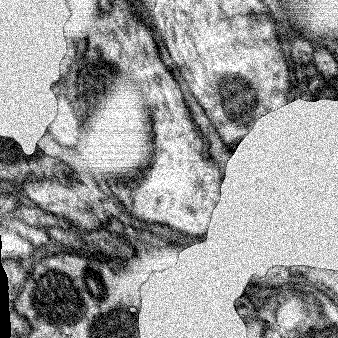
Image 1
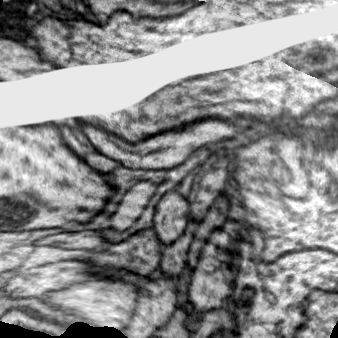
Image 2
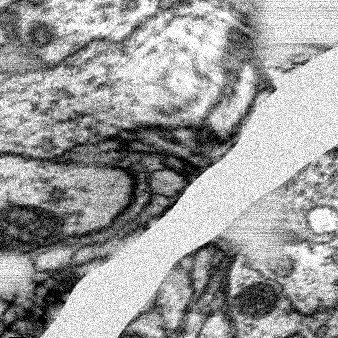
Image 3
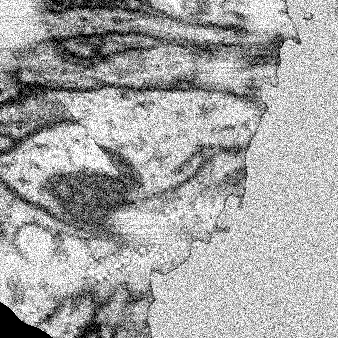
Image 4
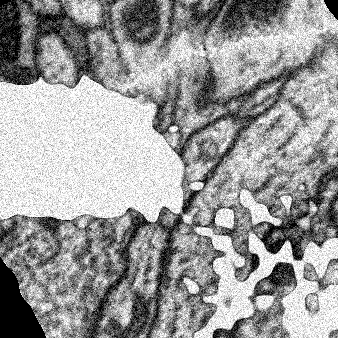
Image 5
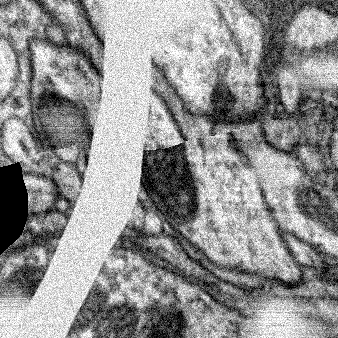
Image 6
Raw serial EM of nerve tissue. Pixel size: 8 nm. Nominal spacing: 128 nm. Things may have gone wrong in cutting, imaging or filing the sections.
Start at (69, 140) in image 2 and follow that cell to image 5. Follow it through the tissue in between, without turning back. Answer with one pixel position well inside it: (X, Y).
(259, 101)

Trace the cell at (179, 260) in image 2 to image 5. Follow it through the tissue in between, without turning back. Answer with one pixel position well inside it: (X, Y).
(105, 62)

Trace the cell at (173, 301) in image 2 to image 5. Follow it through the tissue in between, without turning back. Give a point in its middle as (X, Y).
(80, 3)

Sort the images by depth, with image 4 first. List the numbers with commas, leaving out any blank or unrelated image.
4, 6, 1, 3, 5, 2

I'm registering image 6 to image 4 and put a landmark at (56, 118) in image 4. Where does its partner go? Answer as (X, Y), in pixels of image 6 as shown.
(170, 105)

